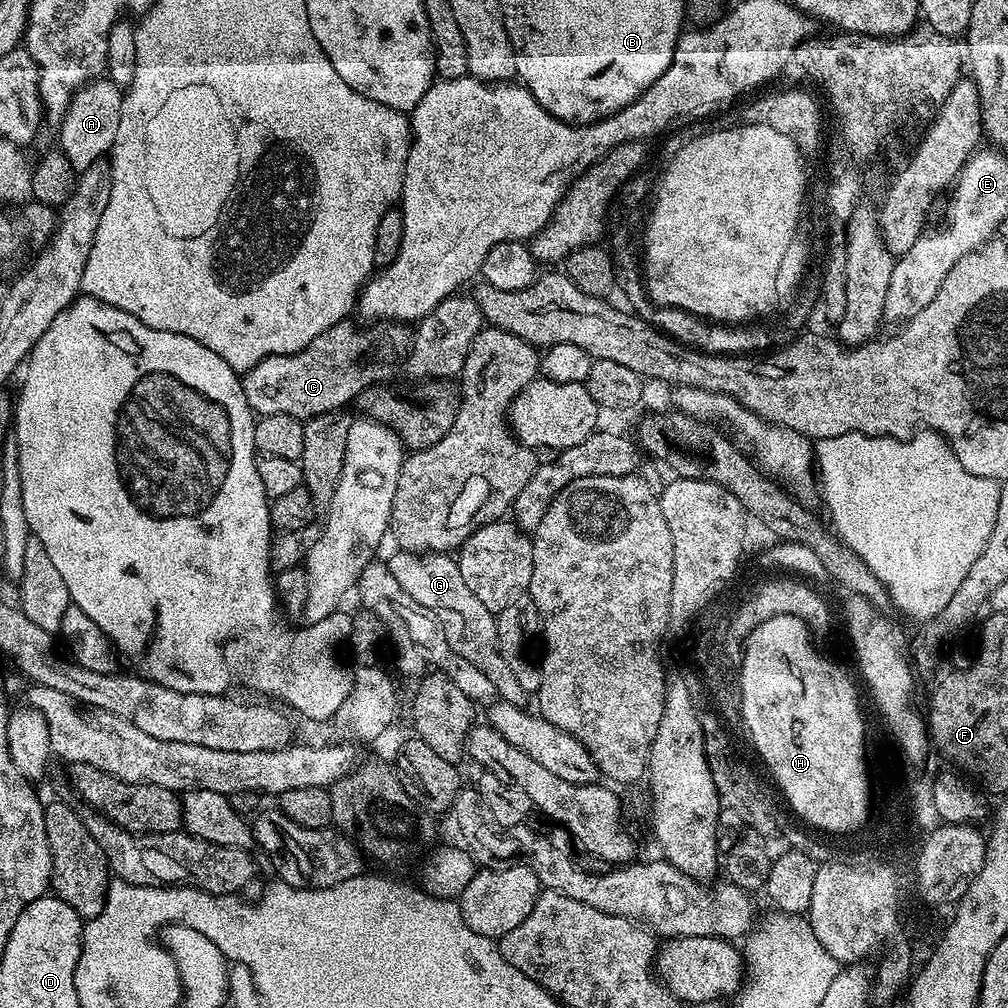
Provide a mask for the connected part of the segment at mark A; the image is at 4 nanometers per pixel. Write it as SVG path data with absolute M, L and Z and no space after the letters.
M97 78L85 84L73 96L70 106L64 111L58 124L60 127L58 148L77 173L85 172L91 164L105 159L111 153L112 143L120 125L121 103L121 89L107 78Z

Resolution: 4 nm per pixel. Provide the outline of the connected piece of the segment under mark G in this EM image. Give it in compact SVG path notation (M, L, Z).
M396 550L392 557L387 557L386 563L390 574L398 578L398 586L402 586L410 598L417 600L439 618L452 651L462 654L466 662L478 666L478 670L482 670L482 674L494 682L499 699L523 705L526 694L522 686L518 686L514 670L510 670L506 658L500 652L500 645L496 643L496 617L486 610L486 606L482 606L482 602L478 602L478 598L474 598L470 586L466 586L466 581L462 579L459 563L448 554L432 554L425 558L421 553L403 550Z

